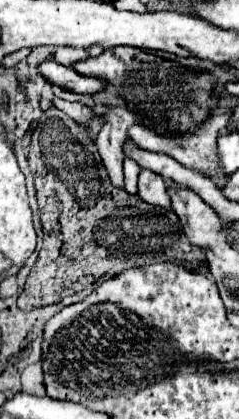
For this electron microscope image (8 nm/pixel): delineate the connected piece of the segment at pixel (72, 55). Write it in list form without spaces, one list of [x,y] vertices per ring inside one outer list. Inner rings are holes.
[[[57,47],[57,49],[55,49],[53,59],[55,59],[59,65],[73,67],[77,61],[83,61],[83,59],[89,59],[89,57],[97,57],[97,55],[101,55],[101,53],[103,53],[103,49],[101,49],[101,47],[89,47],[89,49]]]

